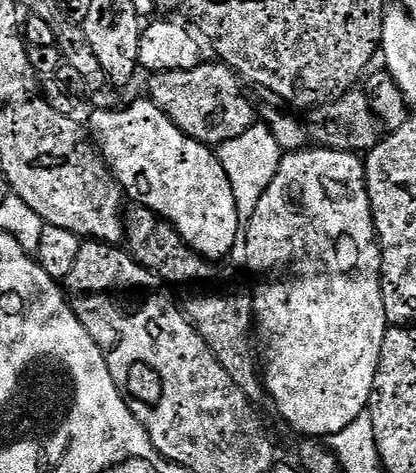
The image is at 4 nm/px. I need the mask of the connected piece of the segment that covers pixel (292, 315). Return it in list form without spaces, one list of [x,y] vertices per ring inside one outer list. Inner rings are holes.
[[[310,146],[297,152],[286,152],[282,165],[278,168],[272,186],[264,190],[256,214],[244,228],[244,250],[248,254],[245,267],[258,276],[266,276],[262,284],[253,285],[254,324],[256,340],[262,343],[260,364],[264,369],[264,392],[274,403],[276,411],[290,428],[295,428],[302,436],[323,436],[329,438],[340,434],[346,426],[352,426],[369,409],[370,395],[376,382],[376,370],[380,366],[380,350],[384,346],[388,321],[382,297],[382,250],[378,247],[378,234],[374,231],[374,215],[370,209],[370,199],[366,189],[366,166],[361,155],[353,152],[338,152],[325,146]]]

